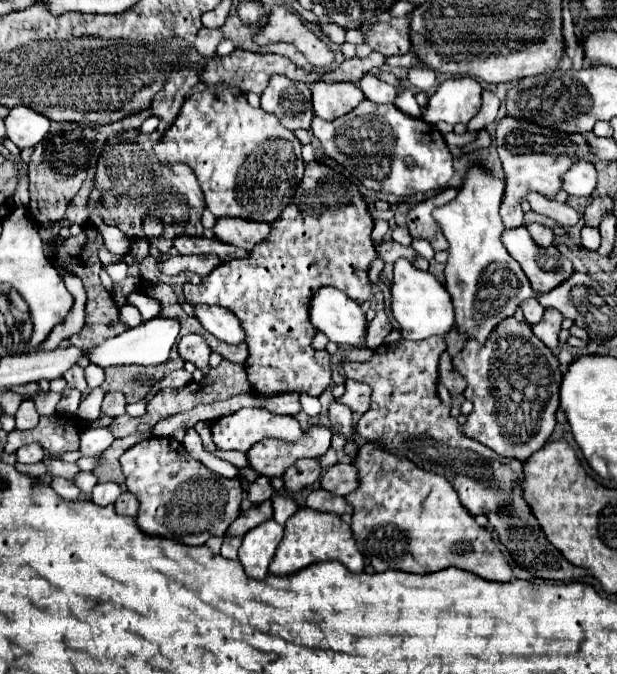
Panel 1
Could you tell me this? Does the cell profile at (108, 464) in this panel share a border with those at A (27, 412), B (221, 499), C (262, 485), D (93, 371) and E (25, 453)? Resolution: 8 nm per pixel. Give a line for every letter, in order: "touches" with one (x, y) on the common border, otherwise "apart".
A: apart
B: touches (121, 456)
C: apart
D: apart
E: apart

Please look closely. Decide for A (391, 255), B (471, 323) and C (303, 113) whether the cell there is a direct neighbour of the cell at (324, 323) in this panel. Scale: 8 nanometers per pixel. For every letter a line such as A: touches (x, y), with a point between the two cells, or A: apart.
A: apart
B: apart
C: apart

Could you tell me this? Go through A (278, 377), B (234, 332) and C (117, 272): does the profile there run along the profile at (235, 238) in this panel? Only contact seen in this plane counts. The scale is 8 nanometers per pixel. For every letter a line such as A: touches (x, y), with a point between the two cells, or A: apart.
A: touches (261, 240)
B: apart
C: apart

